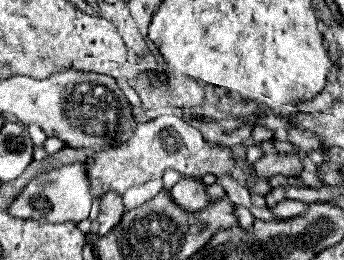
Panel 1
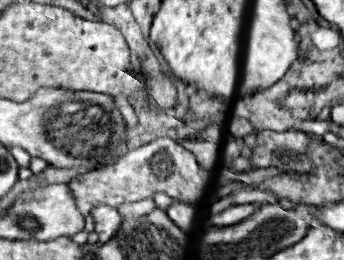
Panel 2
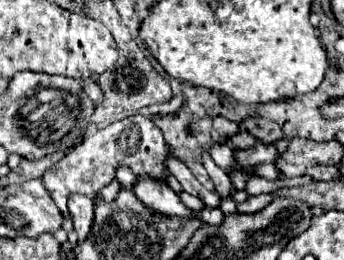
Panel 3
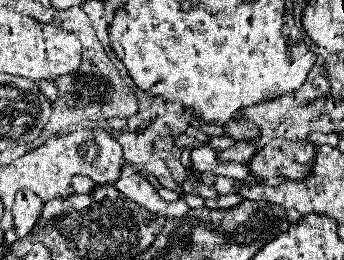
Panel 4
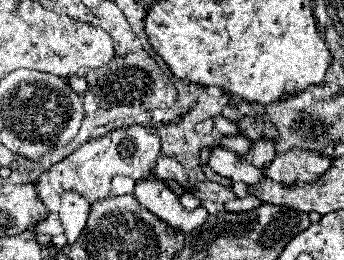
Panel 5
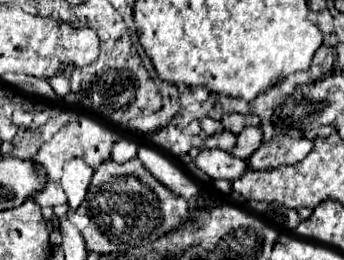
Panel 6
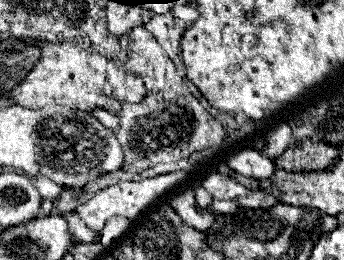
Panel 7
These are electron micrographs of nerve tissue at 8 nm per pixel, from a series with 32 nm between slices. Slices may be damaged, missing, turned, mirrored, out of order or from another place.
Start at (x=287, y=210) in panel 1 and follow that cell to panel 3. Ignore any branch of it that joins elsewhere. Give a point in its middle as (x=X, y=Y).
(x=255, y=203)

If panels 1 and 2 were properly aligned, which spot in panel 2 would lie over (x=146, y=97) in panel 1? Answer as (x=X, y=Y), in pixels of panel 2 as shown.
(x=144, y=117)

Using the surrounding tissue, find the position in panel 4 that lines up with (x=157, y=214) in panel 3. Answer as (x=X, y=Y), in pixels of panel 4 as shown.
(x=134, y=205)

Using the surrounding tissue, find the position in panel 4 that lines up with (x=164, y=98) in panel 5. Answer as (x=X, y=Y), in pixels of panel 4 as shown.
(x=126, y=109)

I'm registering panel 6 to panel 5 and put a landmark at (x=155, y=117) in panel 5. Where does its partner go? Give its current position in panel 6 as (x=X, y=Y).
(x=140, y=124)

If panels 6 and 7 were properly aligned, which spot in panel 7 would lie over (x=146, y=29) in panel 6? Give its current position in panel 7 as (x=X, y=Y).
(x=192, y=67)

